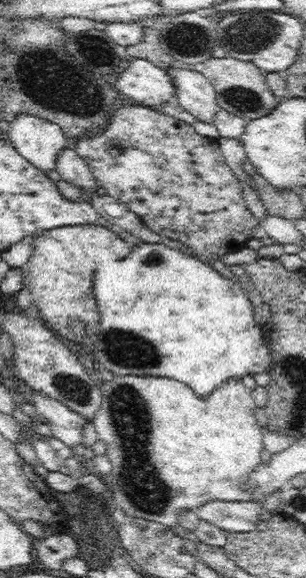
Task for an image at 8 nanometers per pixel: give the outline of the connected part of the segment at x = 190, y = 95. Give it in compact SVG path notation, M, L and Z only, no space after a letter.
M168 68L176 89L174 99L196 120L213 124L214 115L220 110L214 85L198 71Z

